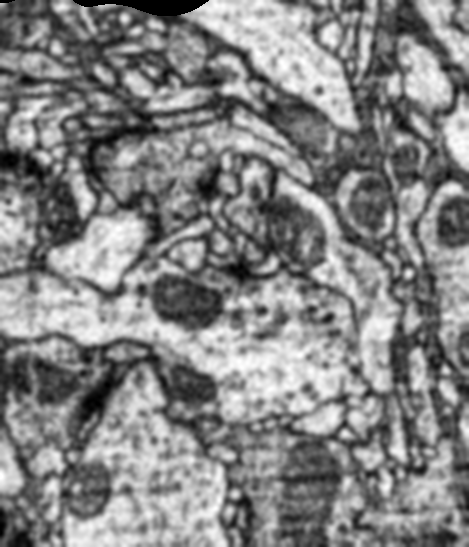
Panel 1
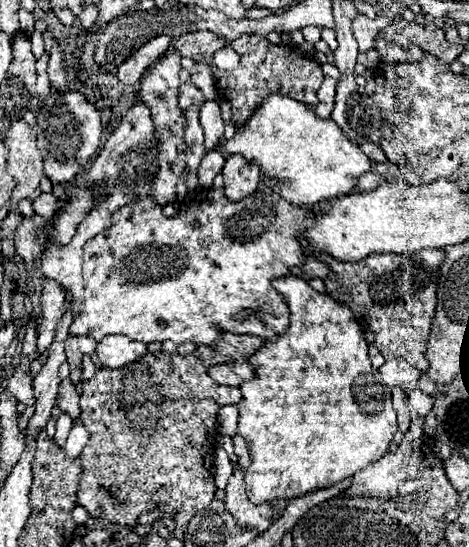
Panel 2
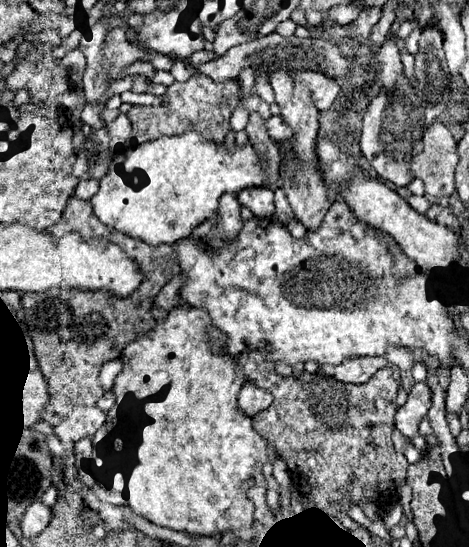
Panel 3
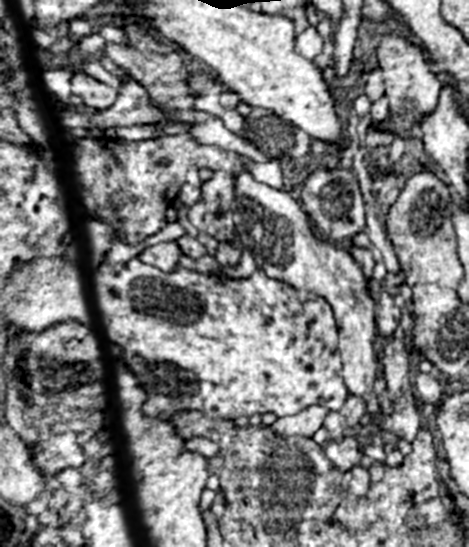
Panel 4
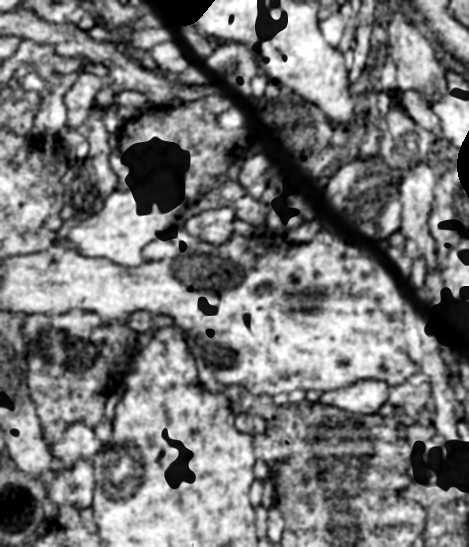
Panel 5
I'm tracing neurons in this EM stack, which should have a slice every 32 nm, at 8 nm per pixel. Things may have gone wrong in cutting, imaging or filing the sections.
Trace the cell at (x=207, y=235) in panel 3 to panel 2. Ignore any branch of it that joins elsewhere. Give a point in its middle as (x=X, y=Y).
(x=238, y=181)

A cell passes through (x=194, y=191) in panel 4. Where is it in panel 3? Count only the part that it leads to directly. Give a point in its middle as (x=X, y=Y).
(x=277, y=127)

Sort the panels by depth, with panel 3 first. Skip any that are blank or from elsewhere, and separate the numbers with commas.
3, 2, 5, 1, 4

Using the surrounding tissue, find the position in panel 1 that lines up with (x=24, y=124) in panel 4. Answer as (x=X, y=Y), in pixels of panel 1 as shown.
(x=8, y=135)

